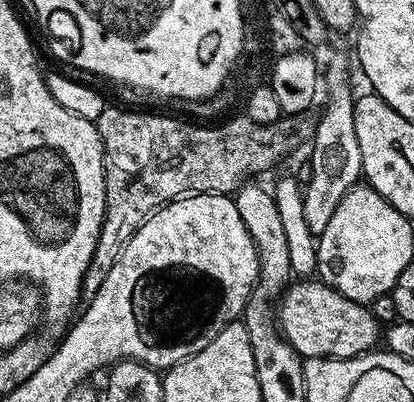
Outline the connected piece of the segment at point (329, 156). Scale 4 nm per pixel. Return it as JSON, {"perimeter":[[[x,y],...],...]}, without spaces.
{"perimeter":[[[322,107],[318,115],[315,137],[309,143],[311,150],[311,175],[303,186],[305,200],[305,221],[309,232],[316,236],[325,232],[330,217],[341,204],[345,192],[358,185],[364,177],[360,145],[357,142],[356,129],[353,124],[354,110],[328,110]]]}

